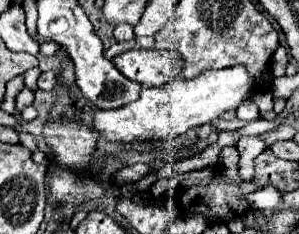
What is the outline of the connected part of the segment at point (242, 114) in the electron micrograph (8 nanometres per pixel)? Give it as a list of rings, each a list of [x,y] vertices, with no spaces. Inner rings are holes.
[[[247,99],[247,101],[243,101],[243,103],[239,105],[239,109],[237,109],[237,119],[253,121],[253,119],[257,119],[257,117],[259,117],[259,109],[257,109],[257,105],[255,105],[251,99]]]

